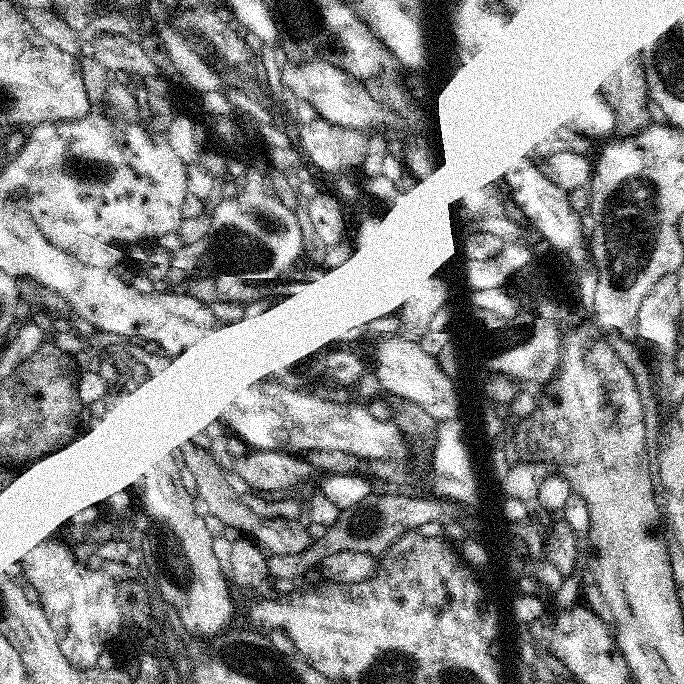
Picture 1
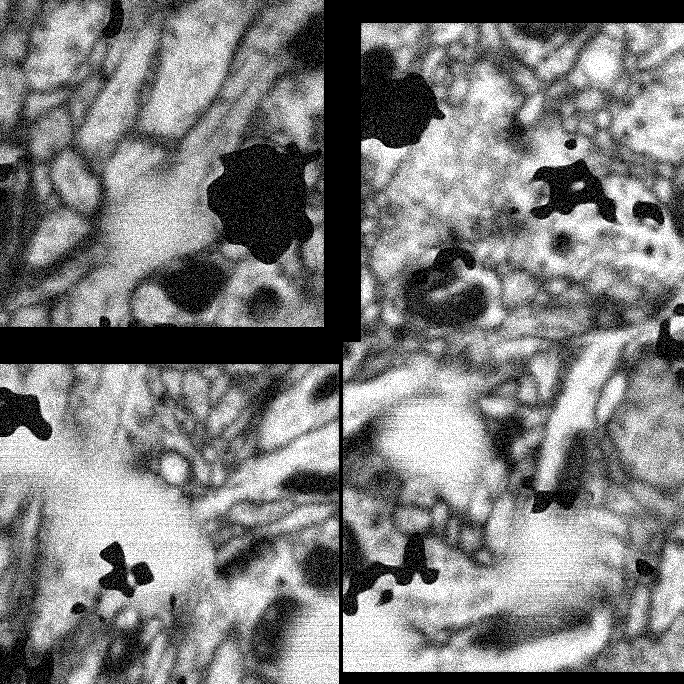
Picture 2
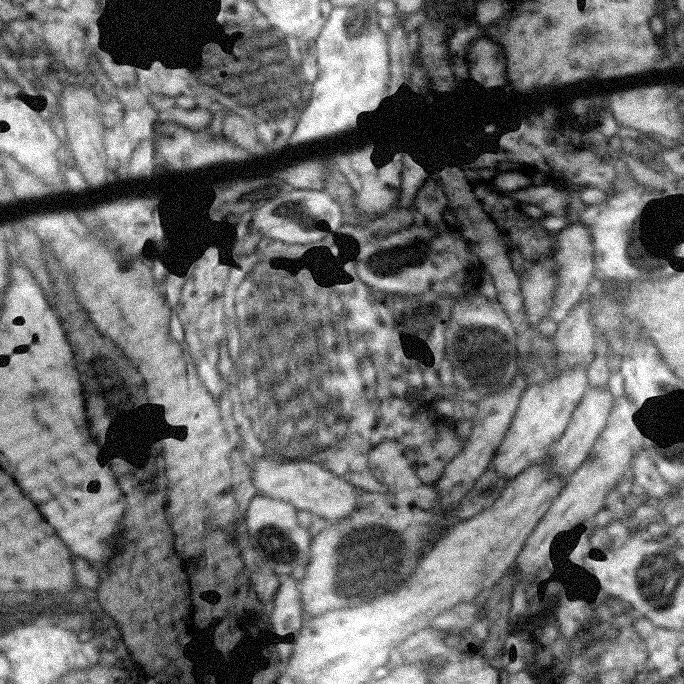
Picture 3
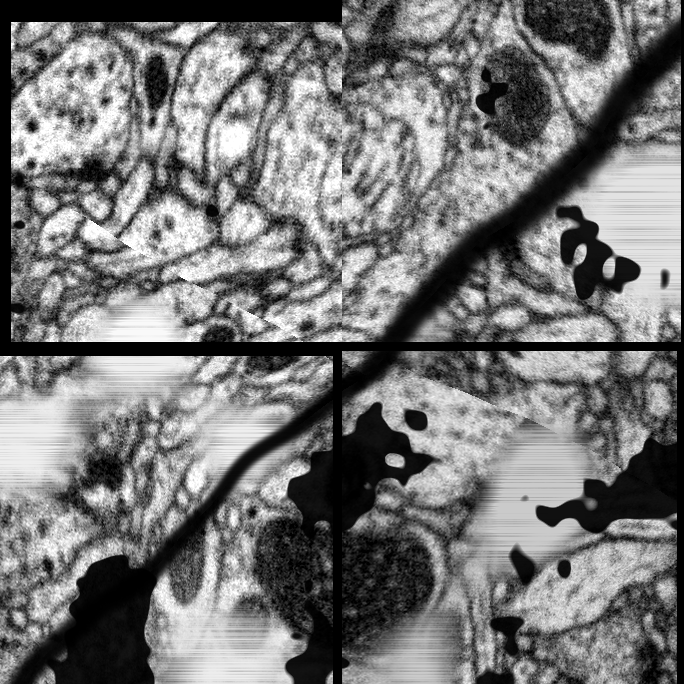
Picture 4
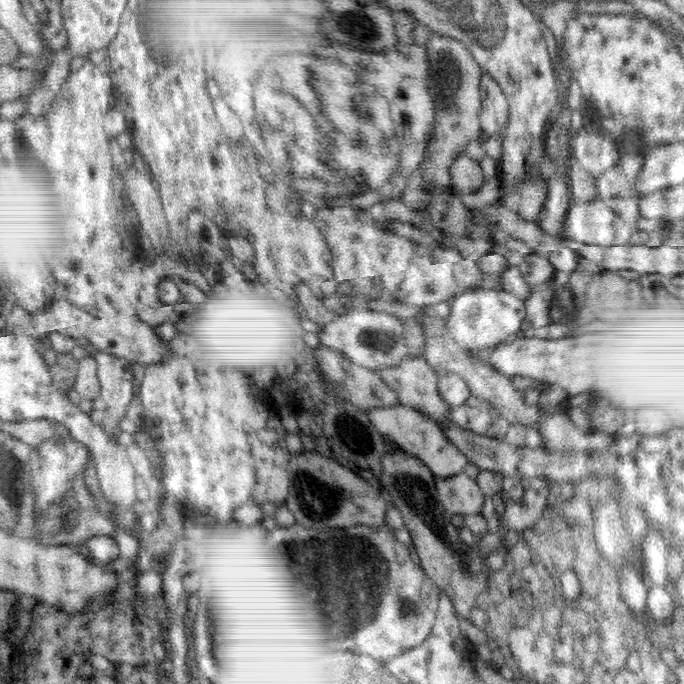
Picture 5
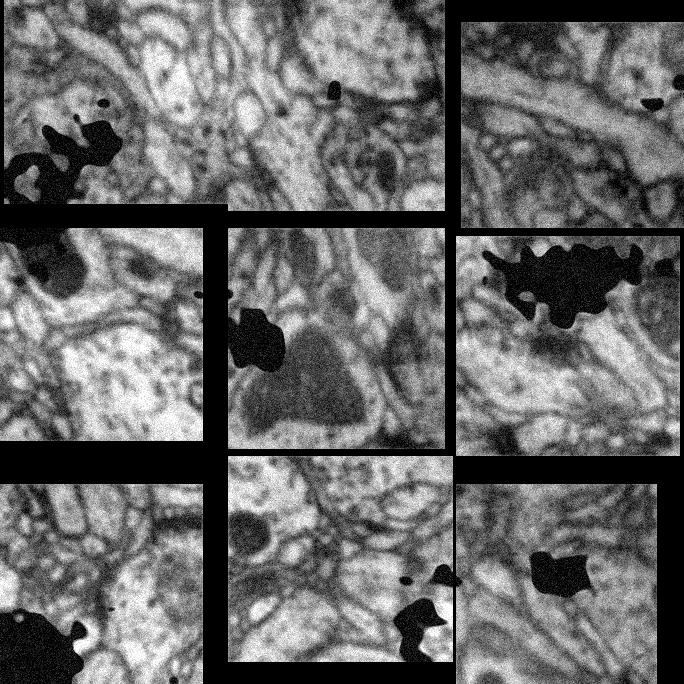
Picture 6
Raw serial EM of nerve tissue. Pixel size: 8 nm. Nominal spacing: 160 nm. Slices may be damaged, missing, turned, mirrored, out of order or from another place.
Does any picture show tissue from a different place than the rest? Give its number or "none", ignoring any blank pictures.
3

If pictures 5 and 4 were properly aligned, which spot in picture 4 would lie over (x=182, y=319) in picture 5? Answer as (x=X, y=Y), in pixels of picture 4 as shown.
(x=521, y=308)

